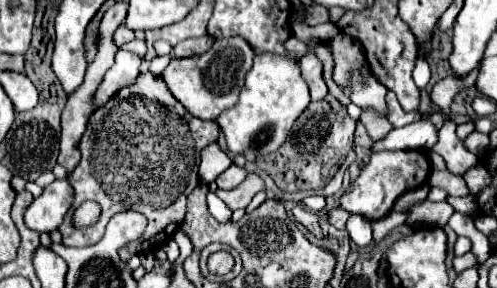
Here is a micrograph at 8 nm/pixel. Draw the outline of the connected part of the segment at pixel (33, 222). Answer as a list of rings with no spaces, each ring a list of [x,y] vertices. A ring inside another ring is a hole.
[[[67,178],[51,182],[45,192],[33,200],[23,220],[35,232],[53,232],[61,226],[67,210],[73,204],[73,188]]]

